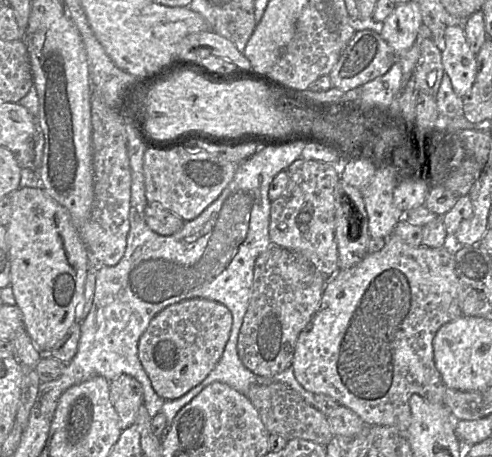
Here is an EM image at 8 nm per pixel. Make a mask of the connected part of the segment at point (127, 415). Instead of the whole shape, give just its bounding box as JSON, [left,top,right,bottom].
[109,375,143,429]

